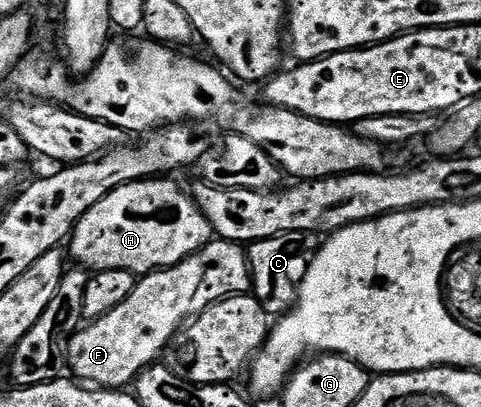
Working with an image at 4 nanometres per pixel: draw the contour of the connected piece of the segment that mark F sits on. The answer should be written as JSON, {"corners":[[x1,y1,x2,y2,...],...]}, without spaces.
{"corners":[[212,239,200,252,194,252,189,258,177,262,177,266,158,268,135,281,133,294,121,302,121,306,113,306,109,314,90,321,80,327,67,343,66,367,71,368,70,375,76,381,99,390,123,390,134,385,143,369,151,367,166,353,168,344,192,318,199,316,218,300,236,294,251,292,251,267,247,265,247,253,244,245,234,244,228,240]]}

